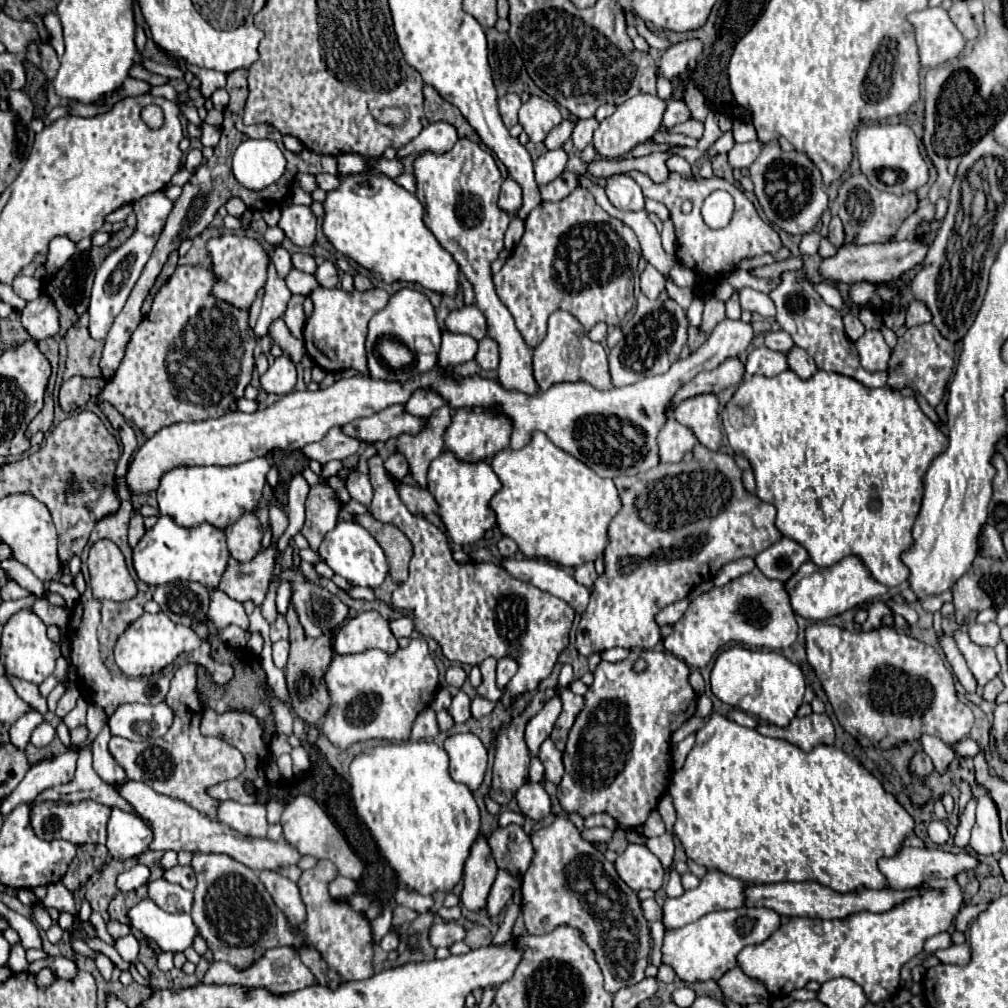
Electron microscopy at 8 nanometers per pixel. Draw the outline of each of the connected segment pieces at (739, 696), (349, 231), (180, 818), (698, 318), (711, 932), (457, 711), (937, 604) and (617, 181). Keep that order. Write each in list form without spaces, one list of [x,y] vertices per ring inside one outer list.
[[[732,646],[716,658],[710,682],[714,696],[724,704],[740,708],[746,714],[758,716],[760,720],[766,720],[782,728],[786,728],[796,716],[806,690],[806,680],[798,664],[790,662],[778,652],[746,650],[742,646]]]
[[[366,172],[346,176],[338,190],[328,192],[324,208],[326,218],[322,228],[326,238],[338,252],[370,270],[374,278],[384,280],[386,284],[412,282],[426,290],[456,298],[460,286],[460,268],[456,260],[440,248],[436,238],[424,226],[424,208],[418,198],[396,186],[392,178]]]
[[[128,780],[122,784],[112,784],[112,786],[152,826],[152,832],[154,832],[152,850],[174,850],[174,852],[188,850],[188,852],[204,852],[204,854],[228,854],[230,858],[238,860],[244,866],[250,866],[256,872],[260,872],[260,870],[280,872],[286,866],[296,866],[298,860],[302,858],[302,854],[286,840],[272,842],[268,838],[244,836],[222,822],[202,816],[196,808],[192,808],[180,800],[158,794],[144,782]]]
[[[694,298],[694,302],[690,304],[690,324],[692,326],[696,326],[696,328],[700,328],[702,326],[702,300],[698,300],[698,298]]]
[[[734,908],[718,910],[700,920],[664,934],[662,962],[672,966],[678,978],[686,984],[718,980],[724,972],[736,966],[736,954],[750,944],[762,944],[780,928],[780,916],[768,908]]]
[[[462,690],[452,698],[448,714],[454,718],[454,722],[466,722],[470,718],[470,698]]]
[[[948,590],[940,595],[929,596],[921,602],[921,605],[926,611],[935,613],[939,611],[946,602],[951,602],[952,599],[952,591]]]
[[[616,174],[606,180],[606,196],[620,210],[642,210],[644,194],[628,174]]]

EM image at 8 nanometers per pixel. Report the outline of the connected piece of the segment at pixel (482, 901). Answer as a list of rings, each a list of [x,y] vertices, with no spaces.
[[[478,836],[470,848],[470,856],[464,866],[464,890],[462,904],[468,910],[480,910],[486,906],[486,896],[498,874],[498,866],[492,858],[492,850],[484,836]]]

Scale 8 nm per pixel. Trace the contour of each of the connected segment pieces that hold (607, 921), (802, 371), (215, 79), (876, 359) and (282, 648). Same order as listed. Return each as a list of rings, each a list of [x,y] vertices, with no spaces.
[[[558,814],[548,828],[536,830],[530,840],[536,850],[536,856],[522,878],[522,914],[528,934],[548,934],[556,928],[556,924],[576,926],[582,932],[582,938],[596,954],[596,960],[604,972],[604,988],[608,992],[616,994],[618,990],[640,982],[644,978],[644,968],[648,966],[650,956],[650,928],[646,918],[642,916],[636,892],[632,892],[618,878],[614,864],[608,862],[604,854],[594,848],[594,844],[586,842],[580,830],[564,814]]]
[[[794,346],[794,348],[788,352],[788,364],[790,364],[790,370],[794,370],[794,372],[796,372],[800,378],[804,378],[804,380],[812,378],[812,376],[818,372],[818,366],[816,366],[814,358],[812,358],[808,352],[800,350],[798,346]]]
[[[188,66],[188,68],[200,80],[200,92],[204,98],[210,98],[214,94],[214,90],[226,86],[226,74],[224,72],[206,70],[206,68],[198,68],[198,66]]]
[[[868,330],[862,338],[854,342],[860,362],[868,372],[880,372],[888,368],[890,362],[890,348],[884,342],[882,332],[878,330]]]
[[[280,640],[280,642],[274,642],[272,644],[272,650],[274,650],[274,664],[276,668],[286,668],[286,662],[288,662],[288,650],[290,650],[290,644],[288,640]]]

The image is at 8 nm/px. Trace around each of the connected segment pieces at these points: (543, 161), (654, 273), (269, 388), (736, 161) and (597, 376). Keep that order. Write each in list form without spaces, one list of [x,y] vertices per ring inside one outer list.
[[[562,148],[558,150],[548,150],[544,152],[536,162],[534,162],[534,172],[536,172],[536,184],[544,186],[548,182],[552,182],[554,178],[558,178],[564,168],[566,168],[566,152]]]
[[[648,264],[646,270],[640,274],[640,288],[648,298],[658,298],[664,292],[664,276]]]
[[[288,356],[276,358],[276,362],[268,368],[266,376],[260,376],[260,384],[266,392],[288,394],[296,386],[296,366]]]
[[[746,142],[746,144],[734,144],[734,148],[728,152],[728,164],[732,170],[742,170],[748,168],[754,160],[756,154],[760,154],[760,144],[758,142]]]
[[[556,310],[548,320],[548,334],[540,346],[534,348],[534,378],[540,390],[548,390],[552,384],[560,382],[578,382],[584,380],[596,390],[608,390],[612,386],[608,374],[606,352],[600,344],[592,342],[580,322],[572,318],[572,314],[564,310]]]

